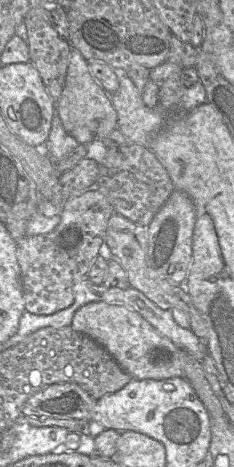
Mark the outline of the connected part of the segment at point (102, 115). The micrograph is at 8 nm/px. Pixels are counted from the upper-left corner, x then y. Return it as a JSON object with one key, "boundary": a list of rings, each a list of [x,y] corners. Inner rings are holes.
{"boundary":[[[72,48],[64,87],[58,102],[59,116],[63,128],[79,143],[99,140],[117,128],[117,112],[110,100],[110,95],[92,76],[88,61],[78,49]]]}

